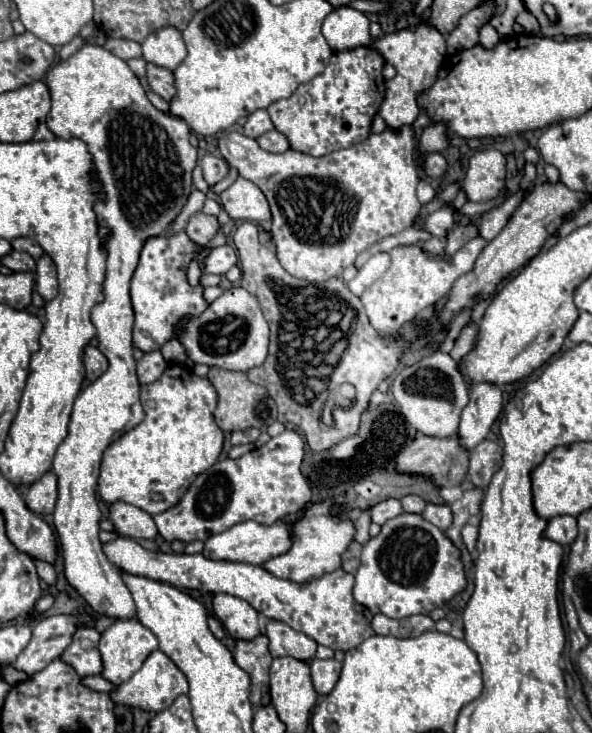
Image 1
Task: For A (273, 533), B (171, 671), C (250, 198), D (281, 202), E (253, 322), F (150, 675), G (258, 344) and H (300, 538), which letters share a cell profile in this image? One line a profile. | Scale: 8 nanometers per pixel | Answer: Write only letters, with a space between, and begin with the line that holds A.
A
B F
C
D
E G
H

